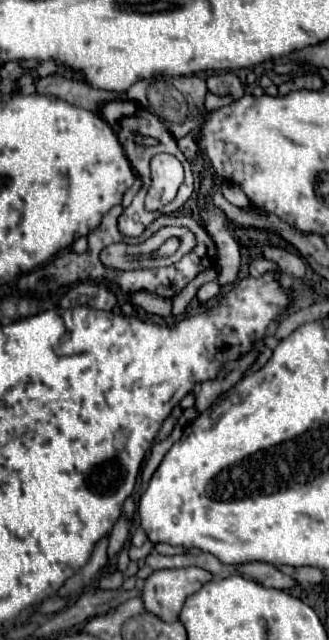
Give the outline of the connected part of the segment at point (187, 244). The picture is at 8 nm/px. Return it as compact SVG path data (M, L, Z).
M186 236L186 238L182 238L182 244L180 244L180 250L174 254L174 256L170 256L168 258L168 264L174 264L174 262L178 262L184 254L188 254L192 248L194 248L196 244L194 244L194 238L190 238L190 236Z

